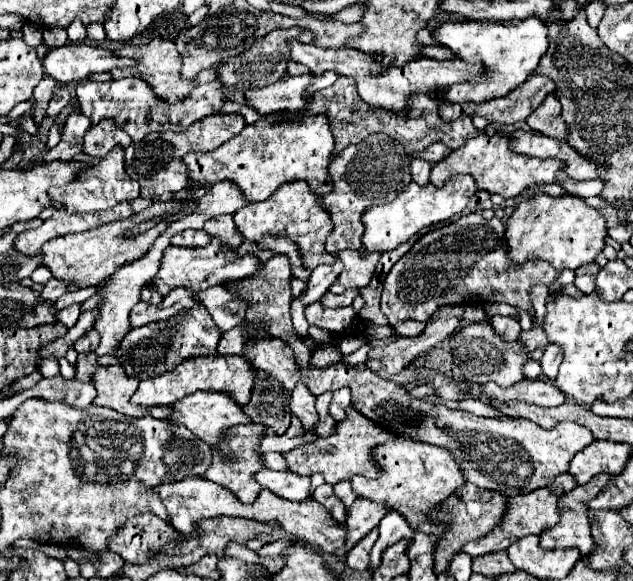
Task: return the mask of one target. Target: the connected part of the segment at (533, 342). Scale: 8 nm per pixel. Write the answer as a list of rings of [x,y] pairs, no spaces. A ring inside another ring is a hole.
[[[541,326],[531,328],[529,332],[521,332],[519,340],[523,342],[523,346],[527,348],[527,352],[533,352],[537,348],[545,348],[545,332],[541,332]]]

